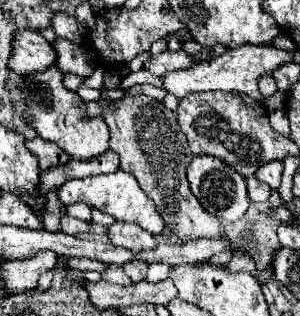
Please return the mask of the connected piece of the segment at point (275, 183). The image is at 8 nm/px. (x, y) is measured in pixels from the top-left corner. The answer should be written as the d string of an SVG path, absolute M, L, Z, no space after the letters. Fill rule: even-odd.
M274 160L274 162L268 162L264 166L260 166L256 170L256 178L260 182L266 182L272 190L276 190L280 186L280 178L282 178L282 170L284 170L284 164L280 160Z

